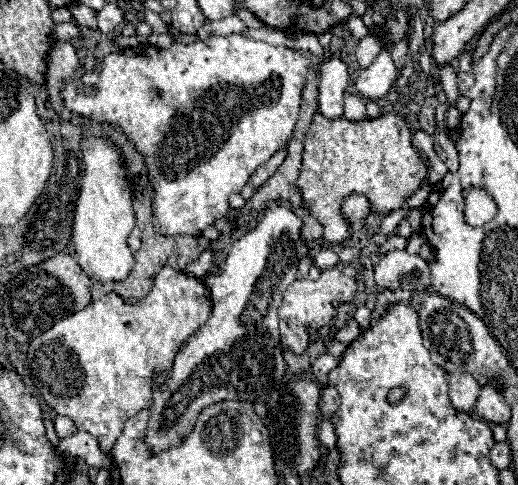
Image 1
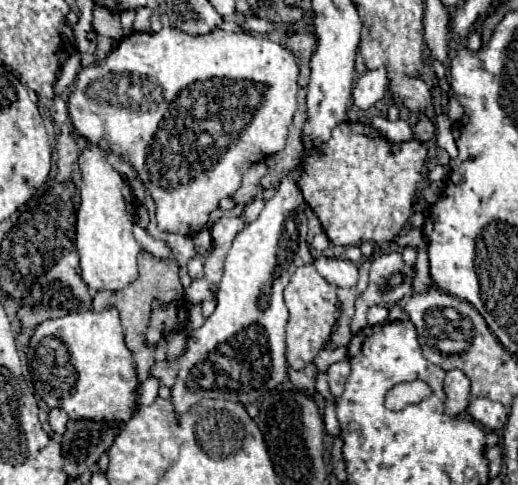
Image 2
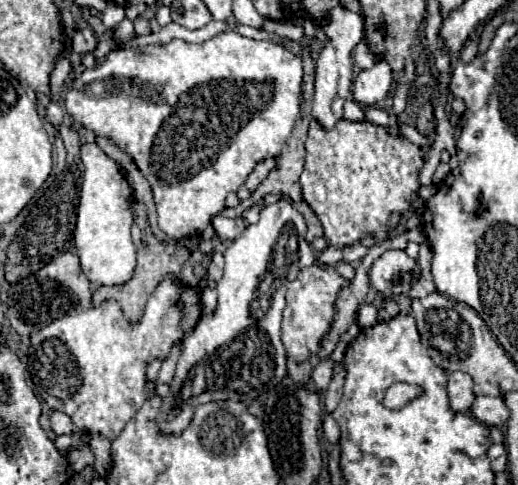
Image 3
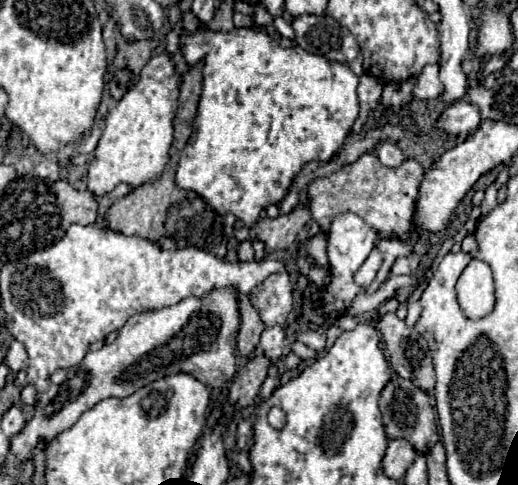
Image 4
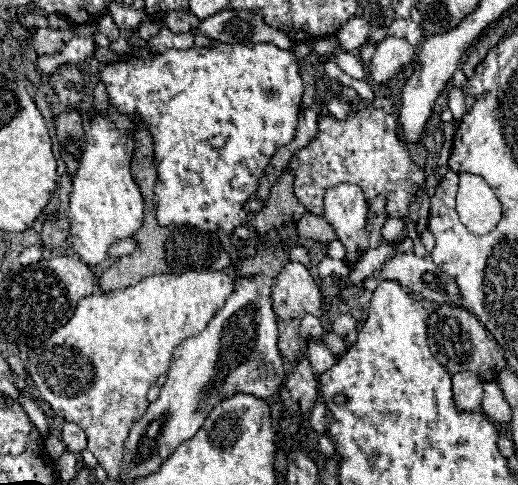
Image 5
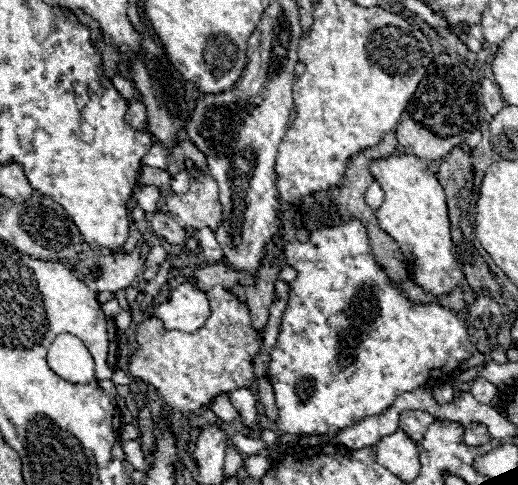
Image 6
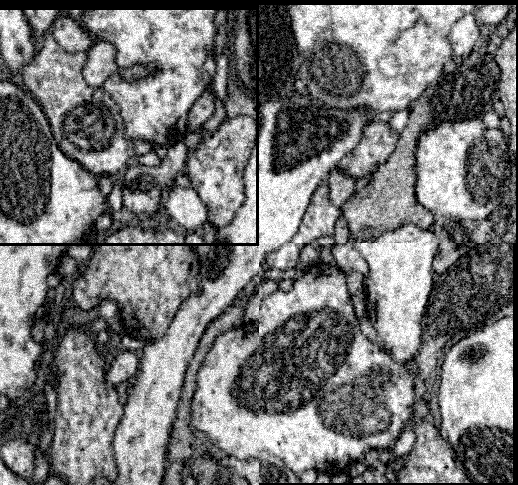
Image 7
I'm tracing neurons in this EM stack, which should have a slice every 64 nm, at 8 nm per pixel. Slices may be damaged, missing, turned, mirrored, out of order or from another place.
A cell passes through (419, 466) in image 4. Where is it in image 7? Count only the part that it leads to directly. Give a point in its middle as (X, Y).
(66, 32)

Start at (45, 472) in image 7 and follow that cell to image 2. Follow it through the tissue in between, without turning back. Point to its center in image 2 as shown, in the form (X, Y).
(436, 18)

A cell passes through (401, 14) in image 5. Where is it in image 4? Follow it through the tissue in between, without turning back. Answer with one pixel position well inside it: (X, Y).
(495, 63)

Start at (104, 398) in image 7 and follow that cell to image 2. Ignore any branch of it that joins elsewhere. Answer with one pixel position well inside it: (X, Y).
(392, 7)

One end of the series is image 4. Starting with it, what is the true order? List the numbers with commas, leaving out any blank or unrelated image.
4, 5, 6, 1, 3, 2, 7

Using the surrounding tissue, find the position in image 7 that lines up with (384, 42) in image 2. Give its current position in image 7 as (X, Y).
(94, 415)

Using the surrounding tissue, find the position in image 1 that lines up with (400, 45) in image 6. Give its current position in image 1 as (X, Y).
(54, 372)

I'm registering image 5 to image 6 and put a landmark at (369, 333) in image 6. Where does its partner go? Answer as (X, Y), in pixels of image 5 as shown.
(191, 117)

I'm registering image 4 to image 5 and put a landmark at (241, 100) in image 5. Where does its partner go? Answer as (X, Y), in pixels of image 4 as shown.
(296, 104)

